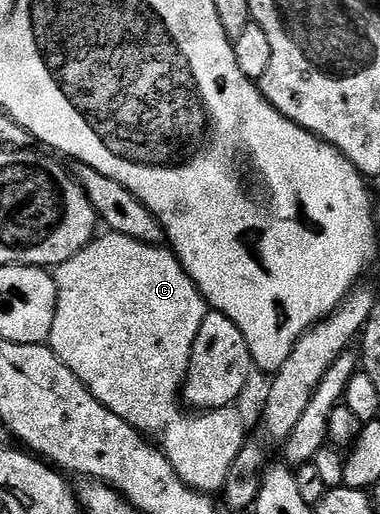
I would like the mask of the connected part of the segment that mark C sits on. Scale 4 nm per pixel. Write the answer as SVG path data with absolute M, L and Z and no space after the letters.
M107 231L105 235L99 235L95 238L89 246L84 250L80 250L80 254L76 254L76 258L68 258L68 262L64 262L59 268L53 269L52 275L56 282L58 301L56 302L56 318L52 322L48 346L60 358L60 362L64 362L64 366L68 366L68 370L72 370L72 374L76 374L76 378L80 378L80 382L84 382L84 386L88 391L104 406L108 406L108 410L112 410L112 414L124 418L124 422L128 422L133 428L137 428L139 432L157 441L162 451L166 453L168 462L176 470L178 477L189 488L203 494L221 493L230 473L232 462L236 462L240 450L248 440L246 428L242 425L242 416L240 413L234 412L238 410L233 407L199 414L197 411L187 410L180 399L184 392L186 371L190 365L192 346L196 342L196 334L200 334L200 322L204 322L208 311L206 299L200 294L200 290L194 285L192 278L184 270L184 266L178 261L178 257L174 255L169 247L146 244L143 240L128 238L124 234L116 234L112 231Z

